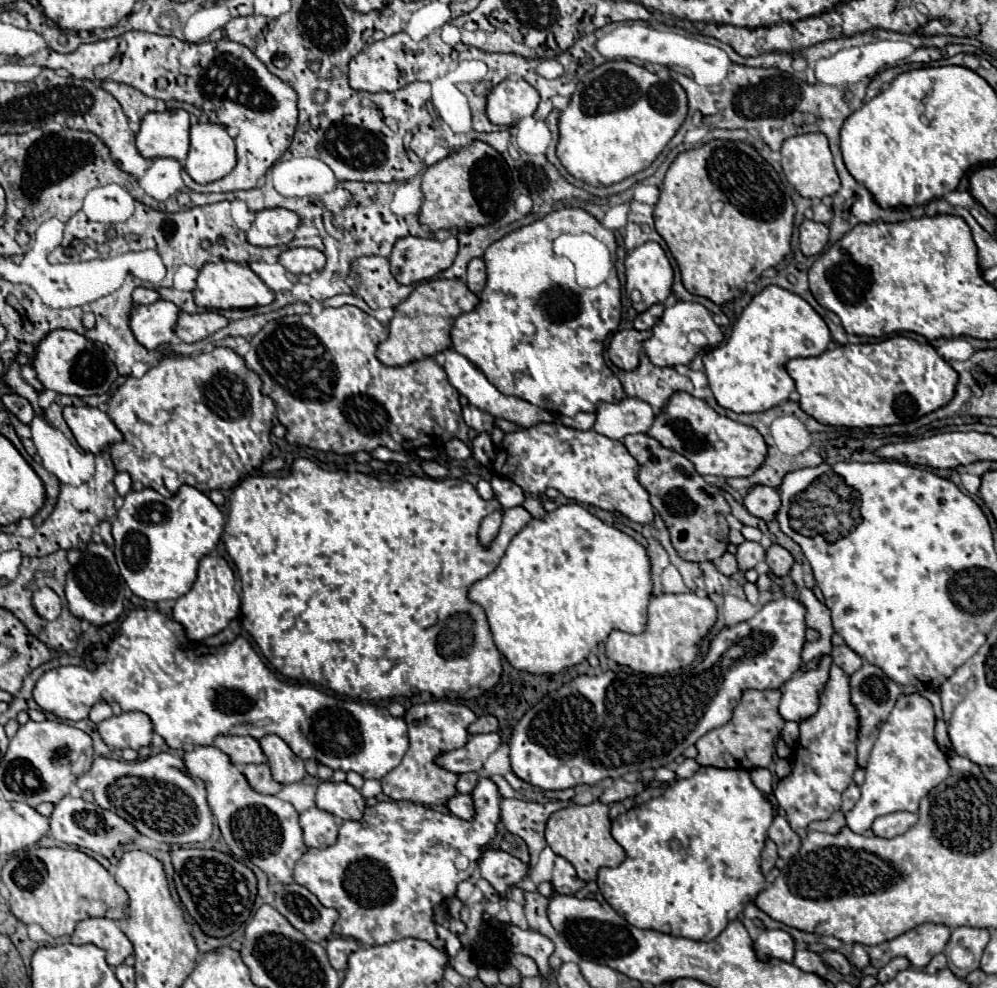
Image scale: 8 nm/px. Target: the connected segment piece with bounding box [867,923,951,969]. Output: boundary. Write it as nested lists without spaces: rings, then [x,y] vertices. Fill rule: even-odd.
[[[923,923],[891,941],[867,947],[873,967],[885,967],[895,957],[907,957],[913,967],[927,967],[933,955],[943,953],[949,941],[949,927]]]

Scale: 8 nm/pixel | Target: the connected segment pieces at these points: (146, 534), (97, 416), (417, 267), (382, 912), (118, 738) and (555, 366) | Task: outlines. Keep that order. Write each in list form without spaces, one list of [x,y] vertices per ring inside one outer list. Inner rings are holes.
[[[183,485],[175,497],[165,499],[153,489],[129,491],[113,523],[115,559],[129,589],[145,601],[179,599],[195,577],[199,559],[215,549],[225,519],[215,503],[191,485]]]
[[[65,407],[63,417],[65,417],[71,433],[75,435],[79,447],[85,449],[85,451],[89,451],[89,453],[93,453],[93,455],[109,449],[113,443],[123,441],[121,431],[119,431],[119,429],[113,425],[113,421],[111,421],[103,411],[99,411],[97,407]]]
[[[403,237],[395,243],[389,263],[391,273],[401,285],[415,285],[429,281],[437,273],[451,267],[457,255],[457,239],[449,237],[445,243],[437,239]]]
[[[489,777],[479,779],[477,789],[473,791],[473,801],[477,809],[477,817],[473,821],[463,821],[455,815],[439,813],[411,801],[381,801],[375,807],[367,807],[361,821],[343,821],[335,845],[327,849],[309,849],[297,861],[295,881],[317,895],[325,907],[337,909],[339,919],[333,927],[333,933],[341,937],[353,937],[363,945],[383,945],[403,937],[417,937],[433,943],[435,947],[443,947],[445,943],[435,933],[435,907],[455,895],[455,887],[459,881],[471,877],[481,851],[485,851],[485,847],[489,847],[489,841],[495,837],[495,825],[499,821],[501,797],[497,785]],[[459,855],[469,857],[469,869],[457,869],[455,859]],[[337,863],[341,863],[343,867],[339,869]]]
[[[131,711],[99,723],[99,735],[111,749],[141,749],[151,745],[153,723],[145,713]]]
[[[579,207],[553,211],[545,219],[505,235],[485,253],[483,259],[487,265],[487,285],[479,295],[481,301],[471,313],[461,313],[455,319],[451,339],[453,349],[481,369],[489,383],[493,383],[499,391],[517,395],[541,409],[553,411],[555,415],[575,417],[581,411],[591,413],[599,401],[619,403],[625,397],[619,379],[611,373],[603,359],[605,339],[619,327],[621,321],[621,287],[615,271],[611,271],[611,275],[593,289],[581,289],[575,281],[563,281],[563,259],[553,253],[553,239],[557,239],[561,233],[589,233],[595,239],[601,239],[609,251],[615,253],[613,233],[601,227],[593,215],[581,211]],[[551,311],[565,311],[567,317],[559,321]]]

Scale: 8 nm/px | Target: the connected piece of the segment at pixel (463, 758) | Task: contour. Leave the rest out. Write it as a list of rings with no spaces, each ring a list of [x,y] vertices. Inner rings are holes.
[[[485,733],[485,735],[471,735],[469,743],[457,751],[449,751],[437,759],[441,767],[453,771],[453,773],[467,773],[467,771],[479,771],[487,757],[497,751],[501,745],[501,737],[497,733]]]

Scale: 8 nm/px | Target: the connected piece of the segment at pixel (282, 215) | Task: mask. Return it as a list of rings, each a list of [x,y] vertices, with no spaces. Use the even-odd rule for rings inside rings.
[[[263,209],[255,213],[255,221],[251,223],[245,235],[251,245],[279,247],[279,245],[287,245],[293,239],[299,225],[301,225],[301,219],[293,211]]]

